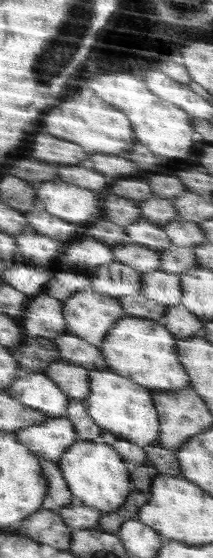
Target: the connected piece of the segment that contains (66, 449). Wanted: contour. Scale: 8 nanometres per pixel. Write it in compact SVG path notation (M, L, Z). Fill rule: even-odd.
M68 416L52 417L37 426L17 431L19 439L42 459L61 462L79 442L79 433Z

